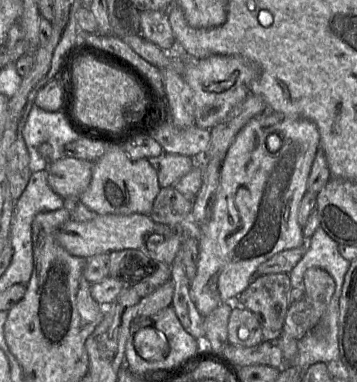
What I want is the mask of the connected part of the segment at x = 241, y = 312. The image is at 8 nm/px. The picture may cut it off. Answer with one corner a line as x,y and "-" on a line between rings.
234,306
228,320
228,342
253,347
263,341
262,326
256,315
244,307

